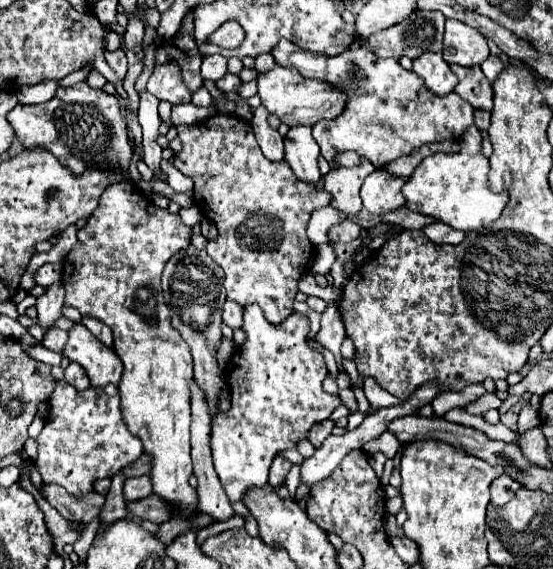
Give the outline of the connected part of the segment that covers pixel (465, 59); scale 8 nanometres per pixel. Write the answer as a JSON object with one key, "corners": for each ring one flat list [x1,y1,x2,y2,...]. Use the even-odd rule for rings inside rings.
{"corners":[[447,19,443,37,443,59,447,63,473,67,481,65,489,55,487,39,479,31,455,19]]}

